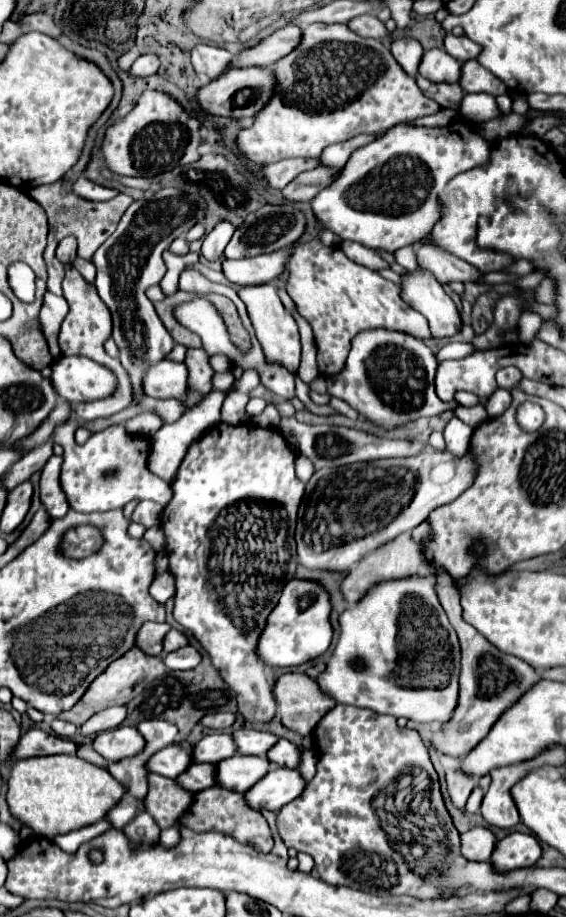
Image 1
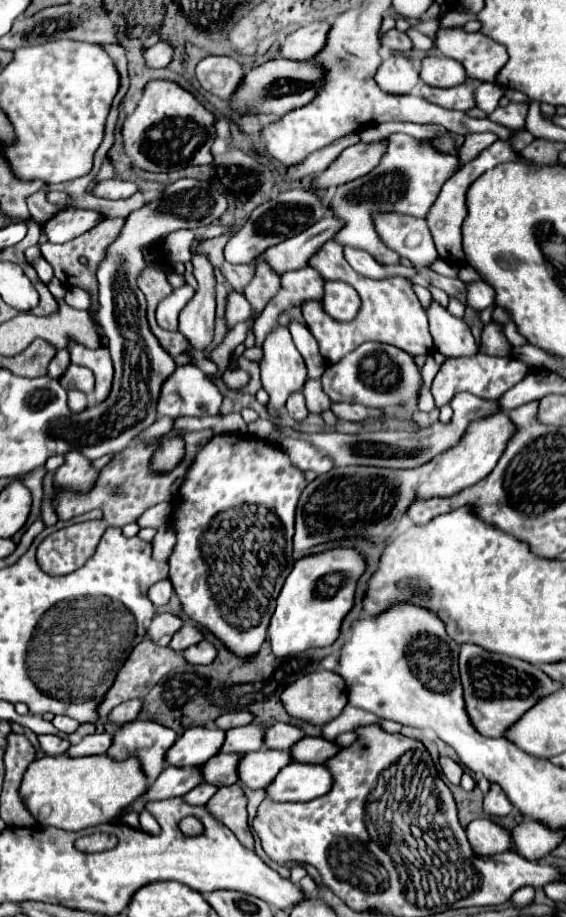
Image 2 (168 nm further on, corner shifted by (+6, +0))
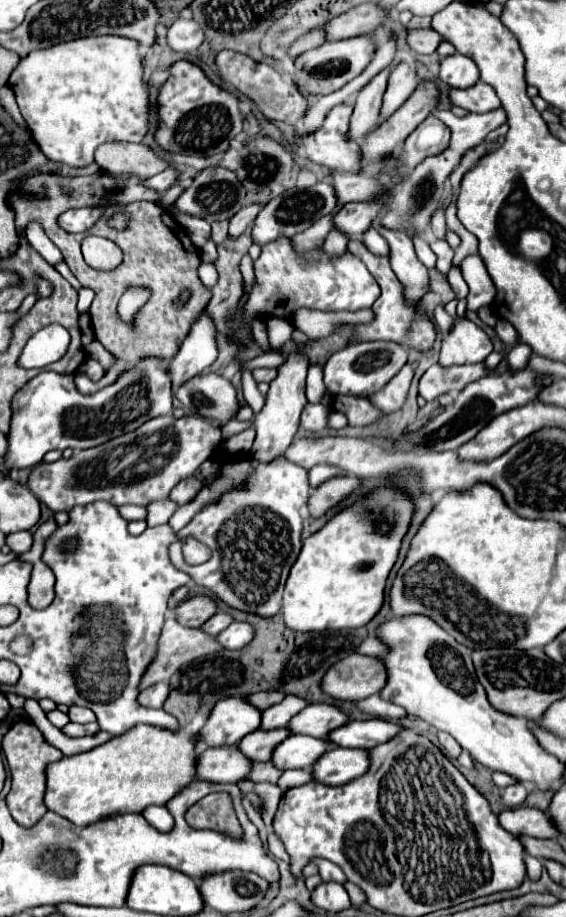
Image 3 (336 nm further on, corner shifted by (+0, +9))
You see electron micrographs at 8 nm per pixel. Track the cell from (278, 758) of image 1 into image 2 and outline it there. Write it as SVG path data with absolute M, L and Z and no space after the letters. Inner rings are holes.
M305 737L303 741L299 741L299 745L295 745L295 749L291 749L291 755L295 761L303 763L325 763L341 749L341 745L325 737Z

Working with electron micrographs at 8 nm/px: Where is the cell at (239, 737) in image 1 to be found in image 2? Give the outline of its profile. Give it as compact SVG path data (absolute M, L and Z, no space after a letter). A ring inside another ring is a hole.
M275 723L267 727L267 737L265 737L265 747L269 749L285 749L289 751L297 741L301 741L305 733L291 725L291 723Z

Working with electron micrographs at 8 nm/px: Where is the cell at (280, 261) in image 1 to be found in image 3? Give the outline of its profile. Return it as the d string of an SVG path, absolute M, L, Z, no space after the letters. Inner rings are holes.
M381 200L343 204L341 210L333 214L333 228L345 236L361 236L371 226L381 208Z

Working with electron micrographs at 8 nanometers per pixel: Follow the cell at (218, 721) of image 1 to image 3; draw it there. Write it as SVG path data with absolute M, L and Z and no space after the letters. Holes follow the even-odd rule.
M259 692L259 694L249 696L249 702L251 702L255 708L265 710L265 708L269 708L269 706L279 704L283 698L285 698L285 694L281 694L281 692Z

